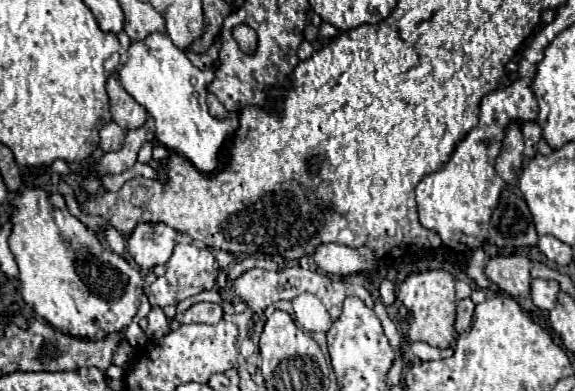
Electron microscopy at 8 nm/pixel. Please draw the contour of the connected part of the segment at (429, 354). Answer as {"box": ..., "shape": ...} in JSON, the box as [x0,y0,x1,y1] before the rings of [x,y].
{"box":[410,342,454,361],"shape":[[[414,342],[410,344],[410,347],[420,360],[422,361],[432,361],[438,360],[446,356],[454,353],[454,349],[448,348],[446,351],[440,350],[438,348],[431,347],[430,345],[422,342]]]}

